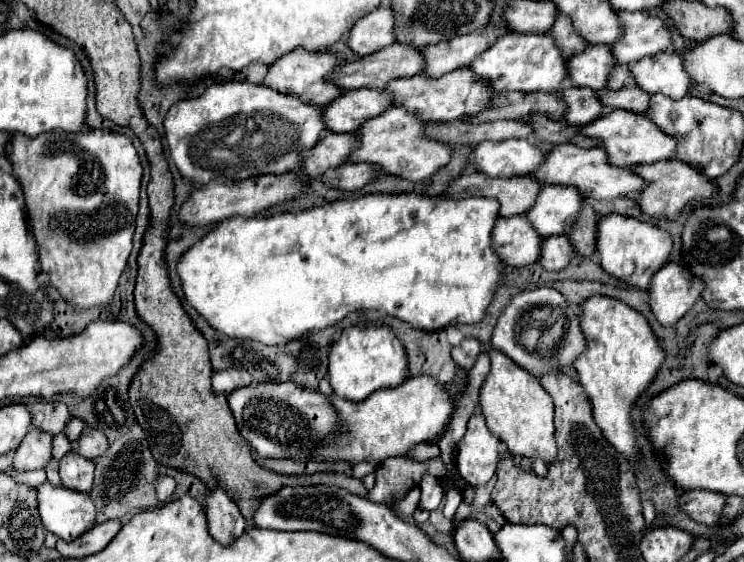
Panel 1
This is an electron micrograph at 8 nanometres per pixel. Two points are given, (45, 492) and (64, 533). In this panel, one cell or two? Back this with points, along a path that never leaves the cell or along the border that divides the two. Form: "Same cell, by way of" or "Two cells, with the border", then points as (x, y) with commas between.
Same cell, by way of (58, 514)

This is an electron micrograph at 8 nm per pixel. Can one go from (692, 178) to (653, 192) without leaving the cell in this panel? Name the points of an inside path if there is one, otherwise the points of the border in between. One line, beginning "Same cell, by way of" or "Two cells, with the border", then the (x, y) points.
Same cell, by way of (672, 183)

